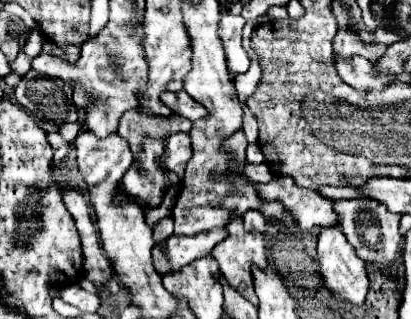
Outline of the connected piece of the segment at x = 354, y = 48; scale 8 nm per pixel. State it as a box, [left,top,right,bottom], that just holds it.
[334,26,386,60]

